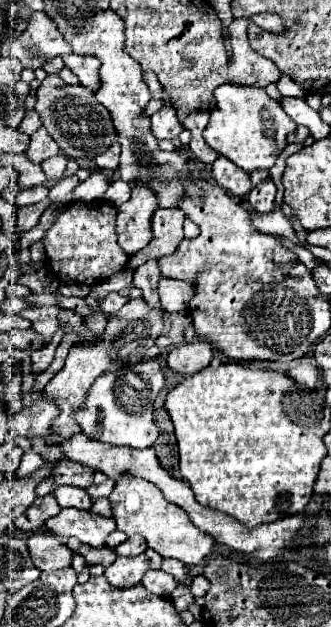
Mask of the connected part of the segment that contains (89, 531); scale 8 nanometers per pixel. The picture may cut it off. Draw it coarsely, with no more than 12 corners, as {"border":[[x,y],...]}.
{"border":[[62,509],[44,527],[54,535],[78,537],[106,547],[116,531],[112,517]]}

